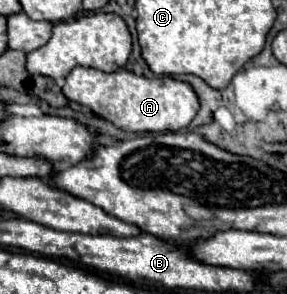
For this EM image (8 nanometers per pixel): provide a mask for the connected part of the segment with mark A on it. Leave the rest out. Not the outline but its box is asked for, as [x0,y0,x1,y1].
[61,66,199,132]

